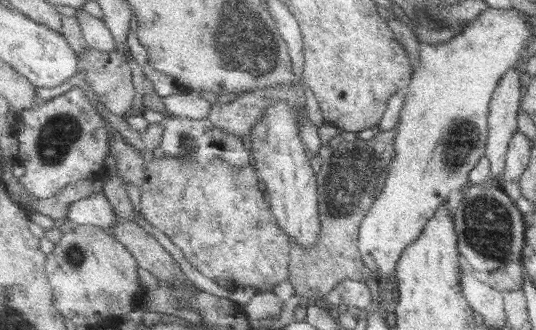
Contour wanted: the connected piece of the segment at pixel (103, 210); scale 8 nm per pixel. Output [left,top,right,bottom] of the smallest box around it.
[69,191,119,232]

